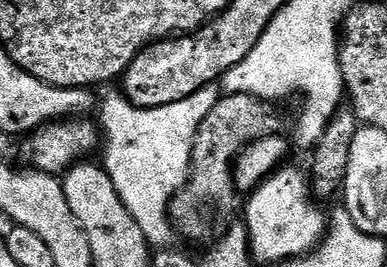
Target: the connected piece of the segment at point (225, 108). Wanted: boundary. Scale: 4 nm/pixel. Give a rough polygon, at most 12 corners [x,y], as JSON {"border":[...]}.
{"border":[[221,95],[168,205],[177,237],[213,239],[244,147],[281,131],[275,103]]}

